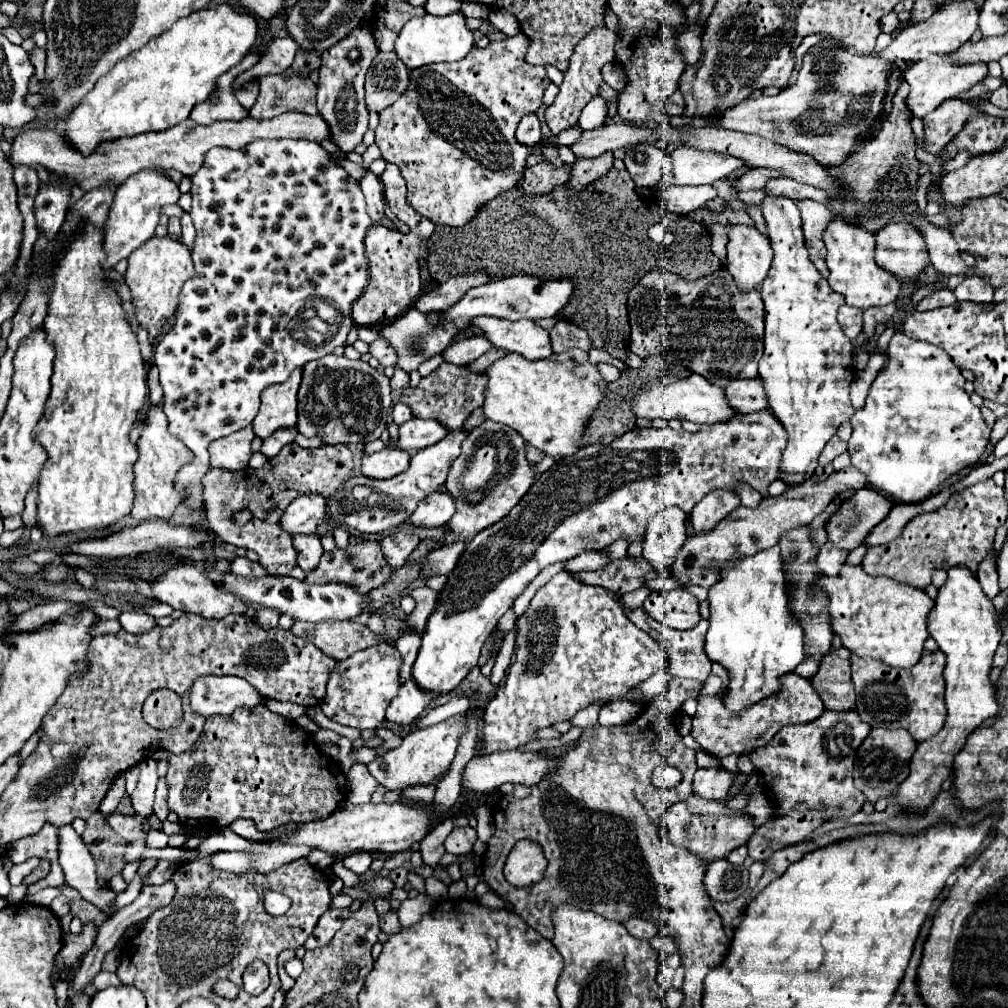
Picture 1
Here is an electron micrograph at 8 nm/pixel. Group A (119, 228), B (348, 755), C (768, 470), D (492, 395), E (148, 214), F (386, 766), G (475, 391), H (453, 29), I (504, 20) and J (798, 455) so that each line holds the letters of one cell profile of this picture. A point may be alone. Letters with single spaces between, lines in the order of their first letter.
A E
B
C
D
F
G
H
I
J

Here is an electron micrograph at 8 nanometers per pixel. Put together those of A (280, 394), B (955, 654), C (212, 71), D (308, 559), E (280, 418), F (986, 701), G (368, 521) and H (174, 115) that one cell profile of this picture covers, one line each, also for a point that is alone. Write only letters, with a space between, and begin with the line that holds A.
A E
B F
C H
D
G

